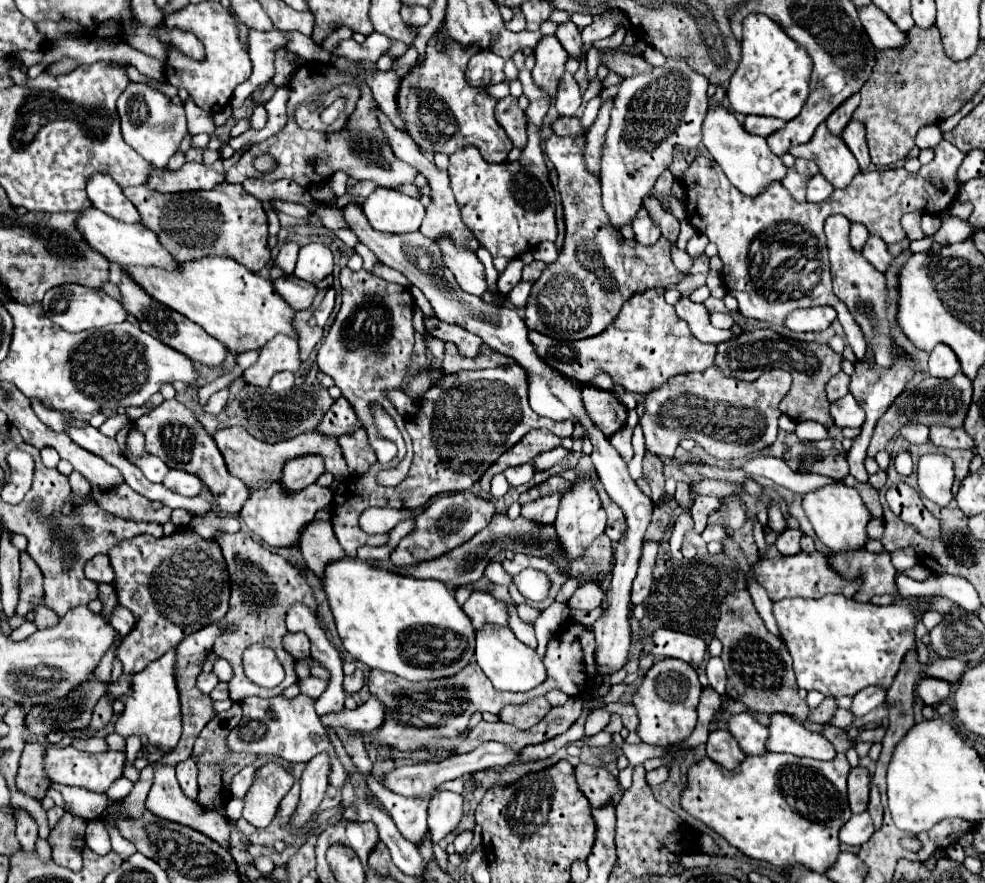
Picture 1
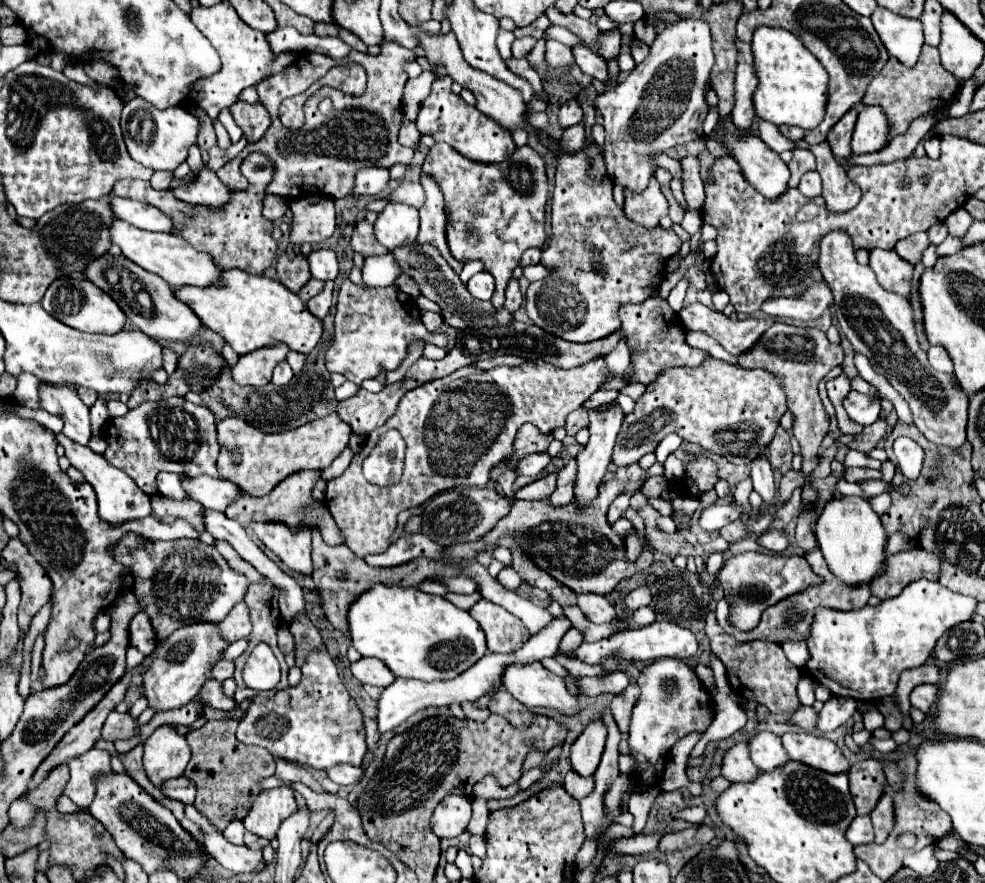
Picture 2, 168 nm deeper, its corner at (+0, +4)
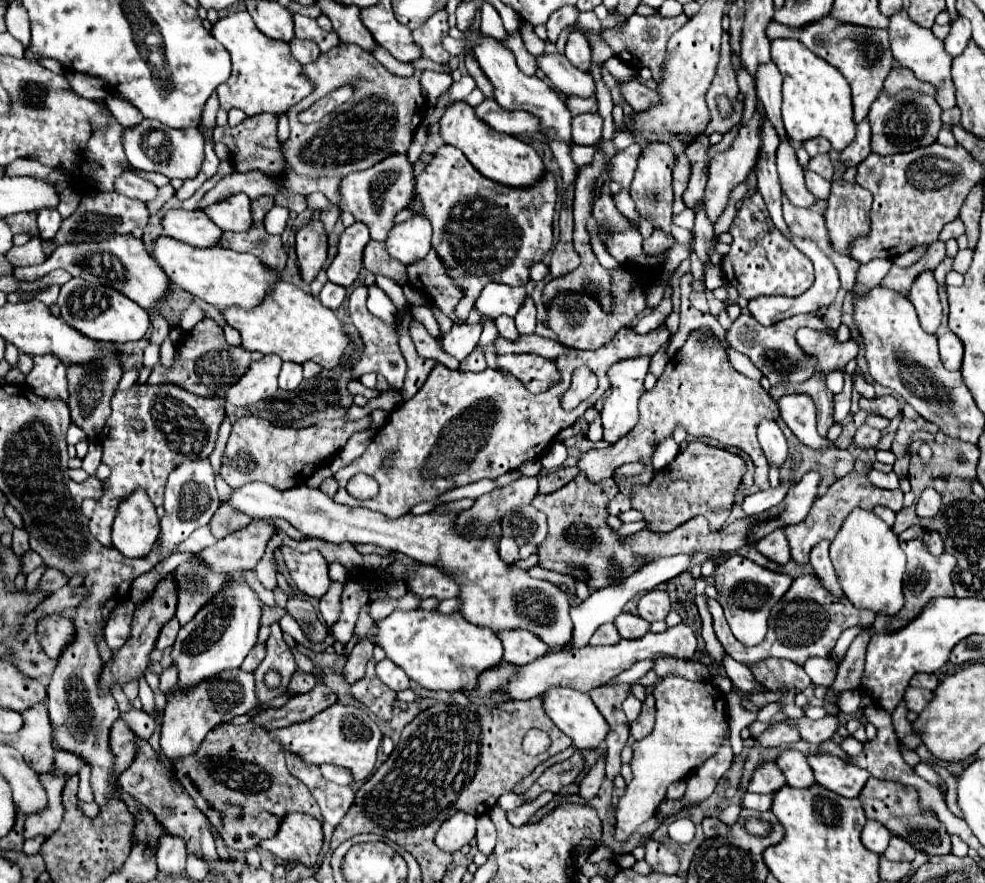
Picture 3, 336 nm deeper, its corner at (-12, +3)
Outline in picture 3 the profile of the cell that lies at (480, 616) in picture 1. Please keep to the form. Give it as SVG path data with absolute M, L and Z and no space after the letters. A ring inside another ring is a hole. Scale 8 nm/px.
M522 628L500 630L498 638L504 646L504 660L516 666L524 666L550 650L548 644L544 644L536 634Z

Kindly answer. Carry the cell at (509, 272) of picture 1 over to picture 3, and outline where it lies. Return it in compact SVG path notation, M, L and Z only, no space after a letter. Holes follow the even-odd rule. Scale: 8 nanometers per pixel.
M526 296L522 308L516 314L516 328L520 334L532 334L536 326L536 306L530 296Z

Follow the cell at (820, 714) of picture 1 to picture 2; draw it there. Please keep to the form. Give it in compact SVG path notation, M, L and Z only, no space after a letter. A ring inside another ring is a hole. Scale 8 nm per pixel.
M798 707L798 711L794 711L788 721L800 729L804 729L806 733L814 733L814 725L816 725L816 719L818 719L818 713L812 709L812 707Z

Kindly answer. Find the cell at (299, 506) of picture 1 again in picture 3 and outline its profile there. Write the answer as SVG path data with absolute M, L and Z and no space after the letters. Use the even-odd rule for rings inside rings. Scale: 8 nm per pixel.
M282 546L280 552L284 556L284 562L290 570L292 580L304 594L320 598L328 590L328 584L330 584L328 562L320 552L314 550L314 552L302 554L290 546Z

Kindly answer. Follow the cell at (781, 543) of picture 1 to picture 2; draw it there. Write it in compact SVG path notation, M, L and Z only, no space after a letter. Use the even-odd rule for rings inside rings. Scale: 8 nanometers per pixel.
M768 529L764 535L760 535L756 539L758 545L770 549L772 553L782 553L786 547L788 547L788 539L786 539L786 533L784 531L778 531L778 529Z

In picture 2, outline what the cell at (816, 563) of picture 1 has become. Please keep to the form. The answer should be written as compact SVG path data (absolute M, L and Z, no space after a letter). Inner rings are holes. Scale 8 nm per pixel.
M742 553L730 557L716 575L718 585L724 589L724 599L728 599L730 615L728 621L740 631L750 631L760 621L766 607L778 603L780 599L804 591L814 583L820 583L818 575L812 575L804 557L784 557L784 555L764 555L764 553Z

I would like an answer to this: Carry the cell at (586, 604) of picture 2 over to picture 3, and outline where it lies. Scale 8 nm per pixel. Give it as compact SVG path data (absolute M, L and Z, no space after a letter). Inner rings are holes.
M622 612L622 614L616 616L614 626L616 626L616 630L620 632L622 638L636 638L636 636L644 636L648 632L650 624L646 620L642 620L640 616L636 616L636 614Z

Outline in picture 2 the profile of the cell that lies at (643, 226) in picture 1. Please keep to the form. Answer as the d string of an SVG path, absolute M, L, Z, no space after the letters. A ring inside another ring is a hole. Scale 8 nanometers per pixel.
M654 177L650 179L648 187L640 193L624 189L624 213L630 221L642 227L656 227L660 217L668 215L668 203Z

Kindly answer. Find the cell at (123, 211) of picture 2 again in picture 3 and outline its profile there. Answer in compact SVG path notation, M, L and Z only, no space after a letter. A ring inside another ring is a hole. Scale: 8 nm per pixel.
M168 210L162 218L162 230L166 236L198 248L216 246L222 236L222 230L216 228L216 224L212 224L202 210Z

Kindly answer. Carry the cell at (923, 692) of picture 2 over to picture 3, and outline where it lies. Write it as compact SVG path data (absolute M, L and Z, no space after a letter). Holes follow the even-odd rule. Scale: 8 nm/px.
M908 688L904 696L904 700L908 700L908 708L918 714L932 702L932 698L934 698L934 692L926 688Z

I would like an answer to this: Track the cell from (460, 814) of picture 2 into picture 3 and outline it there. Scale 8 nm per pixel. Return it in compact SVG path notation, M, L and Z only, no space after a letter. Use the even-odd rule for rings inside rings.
M456 812L450 816L436 834L436 844L446 852L456 852L476 836L476 816Z

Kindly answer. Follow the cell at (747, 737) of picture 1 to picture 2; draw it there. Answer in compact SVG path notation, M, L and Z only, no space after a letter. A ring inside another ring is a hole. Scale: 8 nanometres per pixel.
M758 733L756 737L752 737L750 745L750 753L752 753L752 761L758 765L760 771L774 771L776 767L782 767L784 763L790 761L788 753L782 747L782 741L778 735L774 733Z

